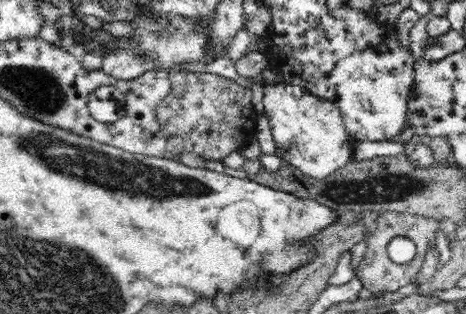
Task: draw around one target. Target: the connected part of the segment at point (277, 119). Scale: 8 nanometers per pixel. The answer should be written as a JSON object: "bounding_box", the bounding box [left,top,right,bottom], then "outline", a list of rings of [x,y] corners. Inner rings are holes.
{"bounding_box":[264,83,354,180],"outline":[[[291,83],[264,86],[264,114],[269,119],[278,155],[314,180],[325,180],[353,161],[354,140],[343,123],[341,110],[330,100]]]}

